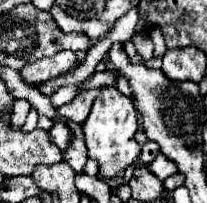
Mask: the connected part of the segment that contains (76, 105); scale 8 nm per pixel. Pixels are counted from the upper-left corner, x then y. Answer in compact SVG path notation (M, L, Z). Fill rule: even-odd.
M84 91L84 93L78 93L70 103L62 105L56 109L58 117L62 119L70 119L74 123L84 123L88 113L90 113L90 107L92 107L92 101L98 97L98 91Z

